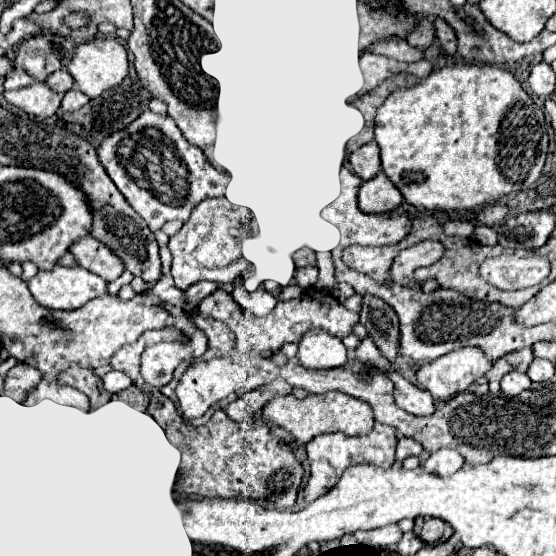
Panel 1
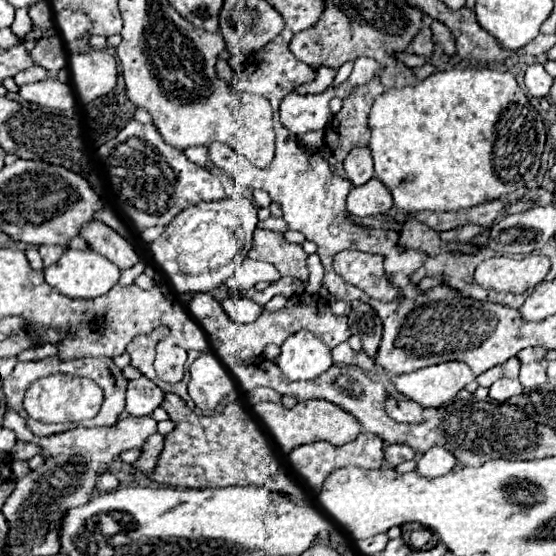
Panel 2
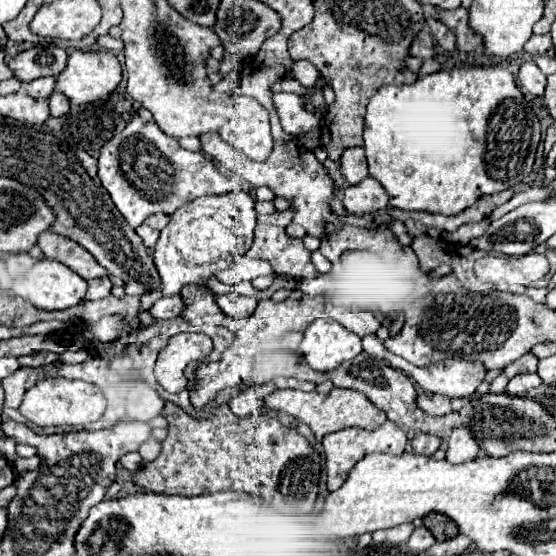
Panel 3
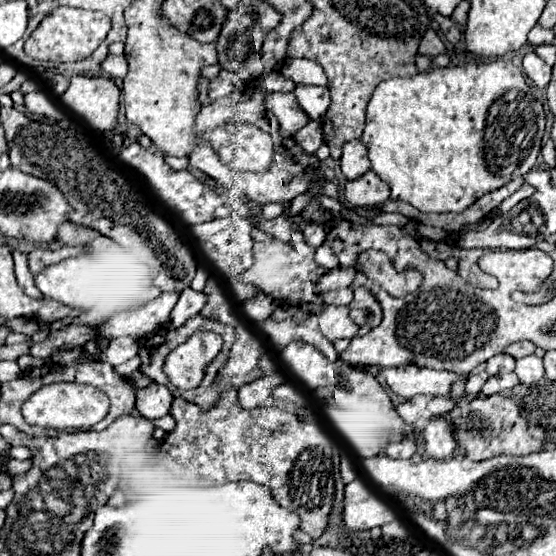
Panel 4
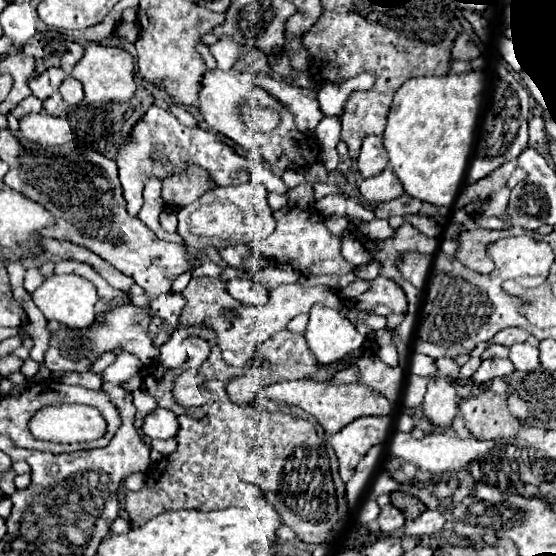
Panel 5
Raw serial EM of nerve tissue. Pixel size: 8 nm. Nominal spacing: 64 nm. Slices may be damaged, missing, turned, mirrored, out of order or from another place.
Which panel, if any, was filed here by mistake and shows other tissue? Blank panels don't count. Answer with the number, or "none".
none

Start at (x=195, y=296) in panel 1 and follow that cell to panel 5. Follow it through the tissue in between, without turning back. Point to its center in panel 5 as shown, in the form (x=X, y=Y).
(x=173, y=354)

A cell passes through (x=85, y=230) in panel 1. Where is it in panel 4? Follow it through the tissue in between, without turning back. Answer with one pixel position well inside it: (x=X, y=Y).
(x=29, y=208)

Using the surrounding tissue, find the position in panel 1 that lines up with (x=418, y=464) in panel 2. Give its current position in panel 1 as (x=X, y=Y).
(x=430, y=458)

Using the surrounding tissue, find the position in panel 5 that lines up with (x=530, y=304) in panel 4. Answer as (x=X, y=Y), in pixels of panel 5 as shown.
(x=527, y=291)

